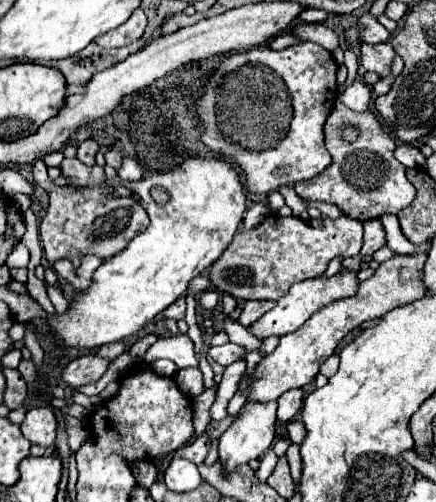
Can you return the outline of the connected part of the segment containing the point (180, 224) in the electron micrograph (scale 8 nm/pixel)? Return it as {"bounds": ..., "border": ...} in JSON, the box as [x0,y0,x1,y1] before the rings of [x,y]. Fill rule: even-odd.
{"bounds":[49,156,247,352],"border":[[[191,156],[167,172],[151,174],[139,182],[127,182],[125,188],[131,188],[135,194],[141,196],[141,204],[145,206],[147,214],[151,216],[149,228],[145,232],[137,234],[123,252],[105,260],[97,268],[89,290],[79,292],[71,300],[71,306],[65,314],[49,316],[49,322],[55,328],[53,334],[57,336],[57,342],[67,348],[77,348],[79,352],[125,340],[127,336],[141,330],[145,326],[145,322],[153,320],[159,312],[163,312],[167,306],[171,306],[179,296],[183,296],[189,280],[193,280],[195,276],[205,272],[223,254],[223,250],[231,244],[233,234],[237,232],[237,228],[243,220],[243,212],[247,208],[245,188],[241,184],[239,172],[233,168],[233,164],[229,160],[215,158],[215,156],[211,156],[211,158]],[[157,188],[163,188],[169,194],[169,200],[165,204],[157,204],[157,200],[153,196],[153,192],[157,192]]]}

